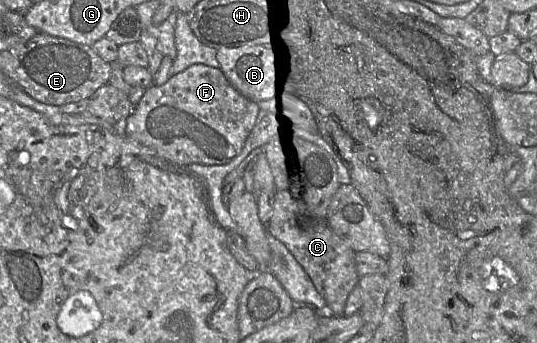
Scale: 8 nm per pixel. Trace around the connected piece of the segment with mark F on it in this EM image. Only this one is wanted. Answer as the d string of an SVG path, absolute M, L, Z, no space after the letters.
M194 64L170 77L161 86L152 84L133 111L121 125L127 138L154 149L172 164L187 167L192 164L221 166L235 158L255 126L259 105L238 92L226 79L220 68Z

